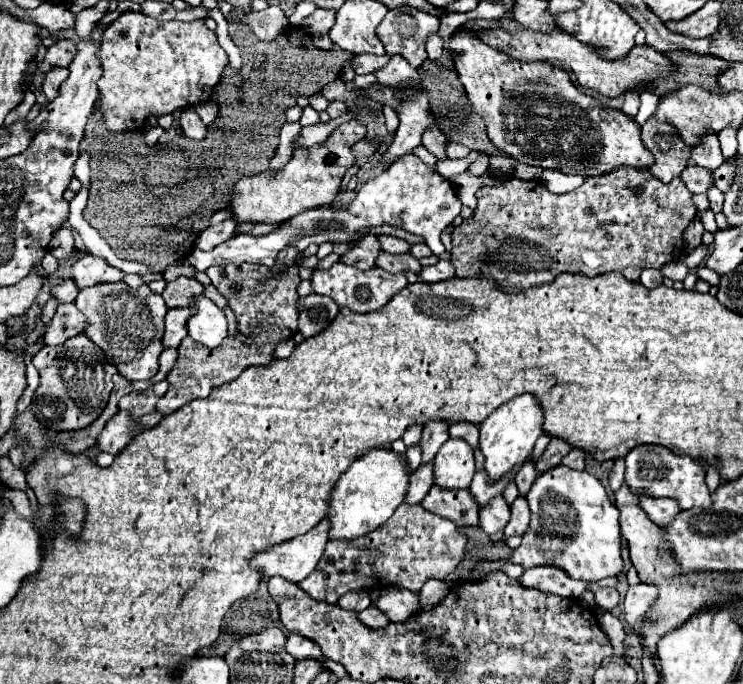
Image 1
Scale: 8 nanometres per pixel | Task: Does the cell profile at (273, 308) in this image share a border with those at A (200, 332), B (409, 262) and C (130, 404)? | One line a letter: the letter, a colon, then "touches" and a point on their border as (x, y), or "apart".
A: touches (204, 345)
B: apart
C: touches (163, 394)

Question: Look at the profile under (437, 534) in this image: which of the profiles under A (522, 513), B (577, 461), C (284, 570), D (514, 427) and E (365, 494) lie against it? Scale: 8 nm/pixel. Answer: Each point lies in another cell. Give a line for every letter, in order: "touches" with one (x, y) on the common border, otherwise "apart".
A: apart
B: apart
C: touches (318, 562)
D: apart
E: touches (370, 532)

